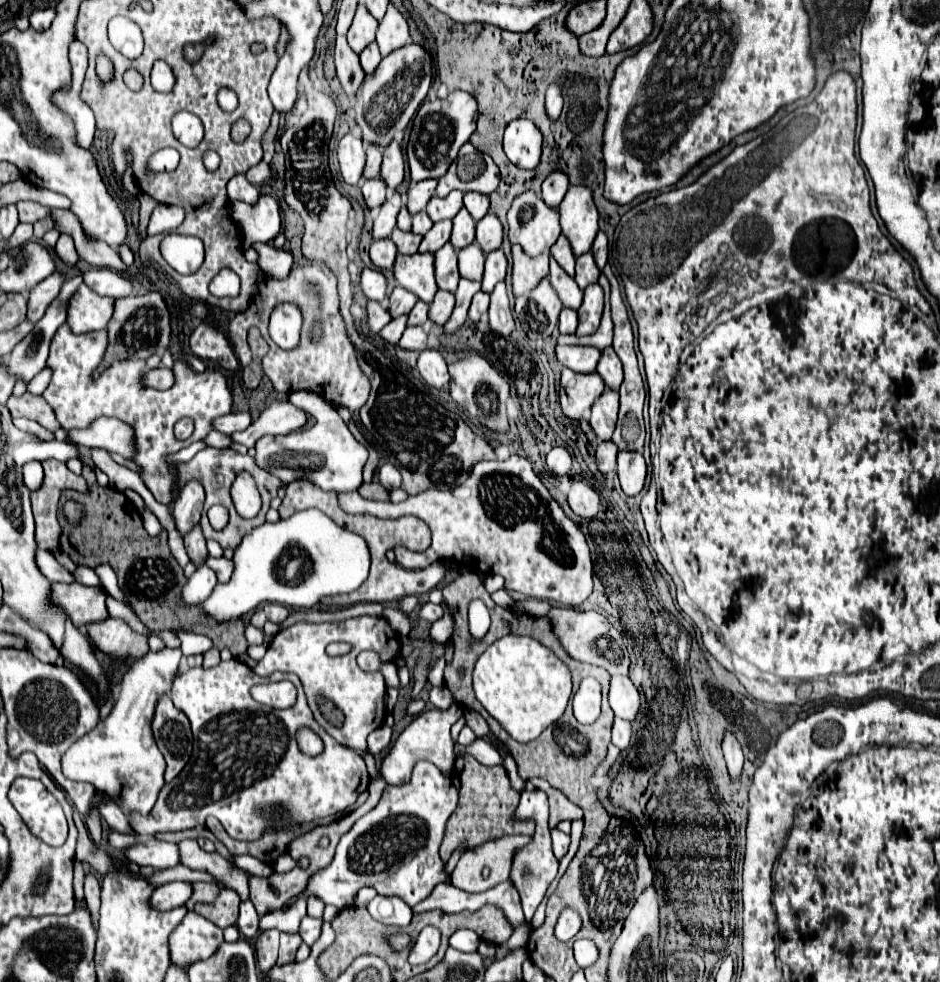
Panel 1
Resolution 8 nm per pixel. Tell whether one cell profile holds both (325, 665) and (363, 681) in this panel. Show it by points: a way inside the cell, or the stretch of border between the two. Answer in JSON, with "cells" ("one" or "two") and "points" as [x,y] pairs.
{"cells":"one","points":[[345,677]]}

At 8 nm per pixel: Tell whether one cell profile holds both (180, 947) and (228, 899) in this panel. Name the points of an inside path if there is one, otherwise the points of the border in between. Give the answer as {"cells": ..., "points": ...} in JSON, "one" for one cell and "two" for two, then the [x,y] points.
{"cells":"two","points":[[193,910],[197,914],[203,916],[203,918],[207,918],[207,920],[213,922],[215,926],[218,926],[219,928],[223,929]]}

